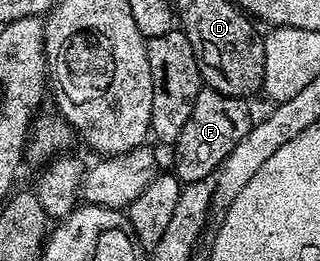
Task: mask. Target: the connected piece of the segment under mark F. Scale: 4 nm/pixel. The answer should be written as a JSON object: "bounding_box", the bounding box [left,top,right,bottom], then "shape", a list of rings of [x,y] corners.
{"bounding_box":[172,87,255,185],"shape":[[[202,87],[201,93],[195,98],[195,106],[191,106],[191,118],[187,118],[187,126],[183,126],[172,149],[172,171],[182,185],[208,179],[231,154],[231,150],[255,123],[254,117],[249,117],[247,105],[244,99],[228,97],[216,89]]]}

